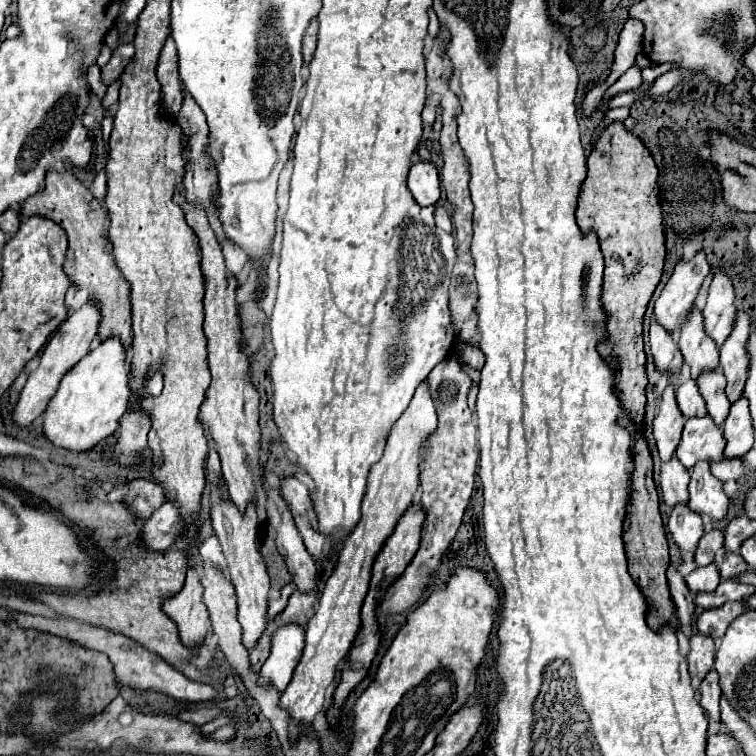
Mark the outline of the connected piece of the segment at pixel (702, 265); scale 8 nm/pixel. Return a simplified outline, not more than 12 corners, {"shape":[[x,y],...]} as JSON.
{"shape":[[702,251],[678,261],[656,299],[656,323],[676,333],[710,265]]}

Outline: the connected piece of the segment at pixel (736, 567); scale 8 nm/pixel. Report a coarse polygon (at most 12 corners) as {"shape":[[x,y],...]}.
{"shape":[[726,553],[718,567],[722,579],[734,579],[748,569],[740,555]]}

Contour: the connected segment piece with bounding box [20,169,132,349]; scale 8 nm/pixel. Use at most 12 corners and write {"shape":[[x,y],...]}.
{"shape":[[70,173],[20,205],[68,235],[64,273],[100,307],[98,339],[132,345],[130,285],[112,263],[108,213]]}

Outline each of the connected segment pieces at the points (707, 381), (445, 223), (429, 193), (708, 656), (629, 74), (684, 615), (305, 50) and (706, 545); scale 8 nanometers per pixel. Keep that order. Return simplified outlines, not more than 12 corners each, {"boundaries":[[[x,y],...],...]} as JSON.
{"boundaries":[[[724,373],[698,379],[708,415],[720,427],[730,411]],[[436,205],[434,219],[444,231],[452,231],[450,213],[444,205]],[[430,161],[414,163],[408,189],[418,205],[436,205],[440,181]],[[712,637],[690,639],[688,663],[694,687],[714,667]],[[632,65],[604,93],[610,99],[640,87],[640,67]],[[668,569],[678,627],[690,639],[694,635],[694,597],[676,571]],[[314,19],[306,29],[302,41],[304,65],[310,63],[316,49],[318,21]],[[724,531],[704,533],[696,549],[696,565],[714,561],[724,547]]]}

